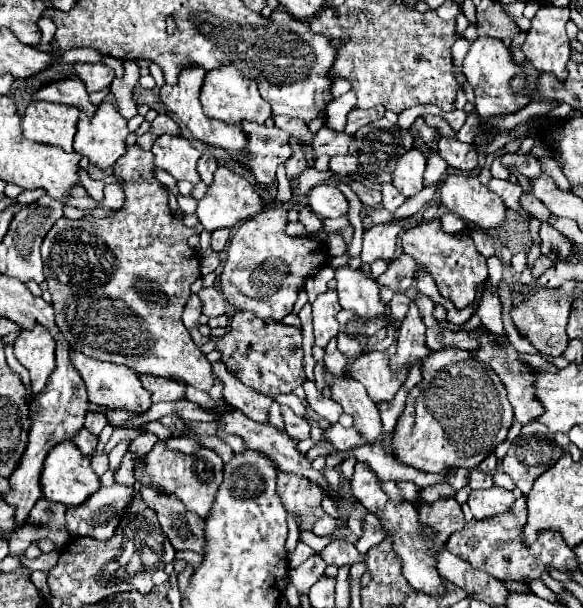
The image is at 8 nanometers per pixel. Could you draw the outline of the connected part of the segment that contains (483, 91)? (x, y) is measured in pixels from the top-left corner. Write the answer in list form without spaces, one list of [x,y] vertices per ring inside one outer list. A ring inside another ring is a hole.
[[[477,37],[471,47],[469,53],[463,61],[463,73],[467,77],[467,81],[471,83],[473,91],[475,91],[475,109],[479,113],[479,117],[491,117],[491,115],[507,115],[507,113],[515,113],[519,109],[523,109],[529,103],[527,97],[527,89],[523,89],[521,95],[515,95],[509,87],[509,81],[515,73],[519,73],[519,65],[513,63],[509,49],[503,45],[503,41],[495,39],[495,37]]]

